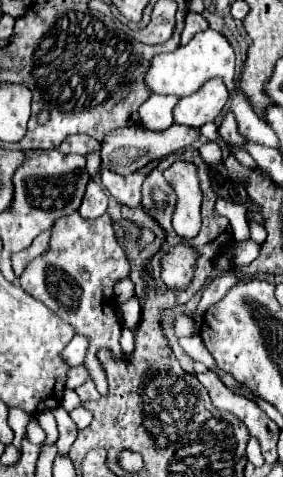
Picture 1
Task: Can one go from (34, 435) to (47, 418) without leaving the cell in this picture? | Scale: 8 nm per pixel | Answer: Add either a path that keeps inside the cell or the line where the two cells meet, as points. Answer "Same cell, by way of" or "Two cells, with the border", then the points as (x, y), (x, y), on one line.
Two cells, with the border (36, 415), (38, 423), (40, 423), (42, 429), (45, 431), (45, 434), (47, 435), (44, 444)

